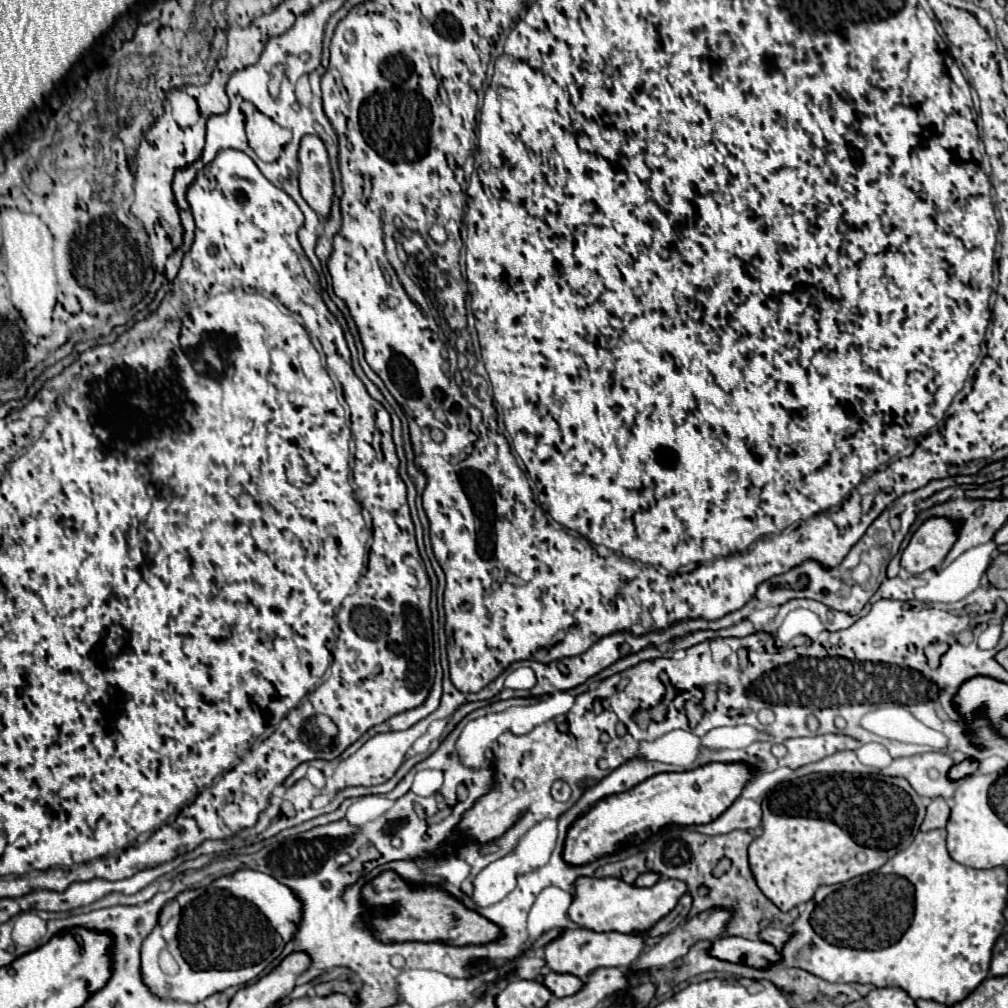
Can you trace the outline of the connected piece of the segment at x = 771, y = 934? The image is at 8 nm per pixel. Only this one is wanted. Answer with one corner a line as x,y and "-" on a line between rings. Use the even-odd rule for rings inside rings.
764,928
764,930
760,932
760,940
764,940
764,942
772,944
774,948
782,946
782,944
786,942
786,938
790,938
790,934
788,934
786,930
776,930
776,928

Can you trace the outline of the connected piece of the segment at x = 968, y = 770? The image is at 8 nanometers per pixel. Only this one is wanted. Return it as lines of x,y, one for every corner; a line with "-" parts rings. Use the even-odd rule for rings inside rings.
964,760
962,764
958,764
956,768
954,768
954,774
950,772
950,776
956,780
956,776
958,778
964,778
964,776
970,776
974,770
978,768
978,762
974,762
974,760
-
962,772
962,774
960,774

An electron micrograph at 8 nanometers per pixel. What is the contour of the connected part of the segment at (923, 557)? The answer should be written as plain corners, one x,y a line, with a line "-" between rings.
930,518
914,532
908,548
902,552
900,566
904,570
908,570
910,574
914,574
914,576
922,574
928,568
938,568
952,544
954,544
954,524
946,522
946,518

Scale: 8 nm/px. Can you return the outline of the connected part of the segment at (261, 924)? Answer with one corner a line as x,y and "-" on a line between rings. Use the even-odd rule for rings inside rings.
242,868
230,876
218,878
206,888
190,888
170,900
158,918
156,928
148,934
142,944
142,980
148,990
162,1000
180,1000
180,1002
202,1002
212,994
218,994
230,986
244,986
260,976
260,972
276,960
276,940
288,944
302,920
302,900
292,888
278,882
276,878
-
168,950
178,962
178,974
166,976
160,968
160,952

